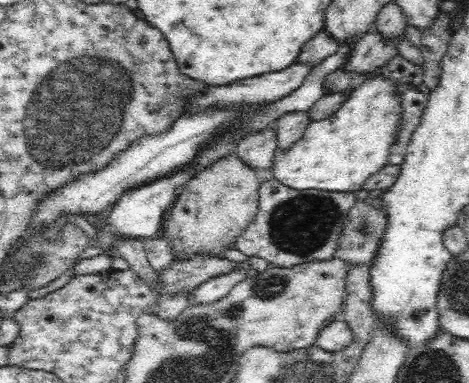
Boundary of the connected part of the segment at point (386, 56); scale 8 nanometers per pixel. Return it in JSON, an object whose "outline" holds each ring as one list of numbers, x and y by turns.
{"outline":[[370,30,354,41,348,61,342,70,346,70,355,79,361,79,365,74,371,75,377,67,386,65,398,55,397,43,398,40,387,41,376,31]]}

